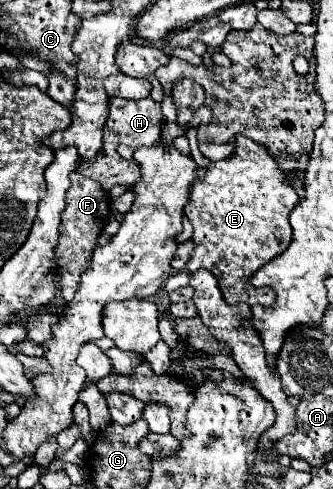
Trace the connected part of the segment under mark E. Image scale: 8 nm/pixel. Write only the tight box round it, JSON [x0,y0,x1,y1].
[185,135,299,307]

